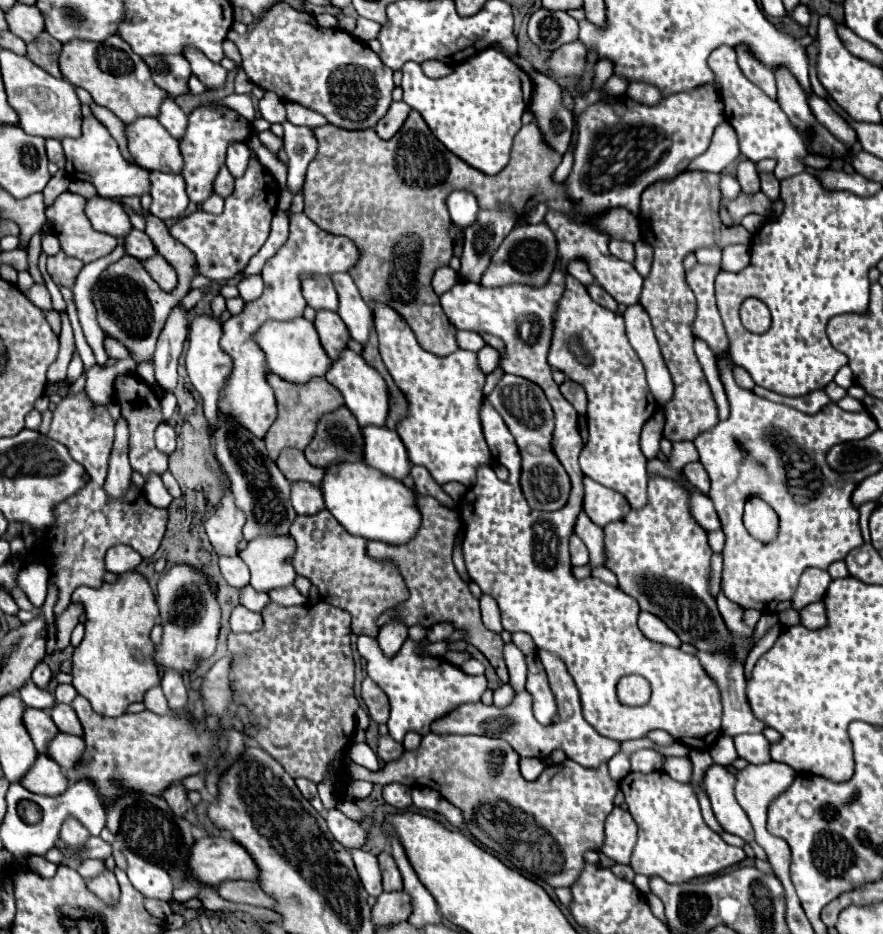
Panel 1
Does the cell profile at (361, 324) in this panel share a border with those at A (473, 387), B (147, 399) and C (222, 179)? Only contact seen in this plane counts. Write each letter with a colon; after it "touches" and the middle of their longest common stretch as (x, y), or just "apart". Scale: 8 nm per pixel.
A: touches (373, 320)
B: apart
C: apart

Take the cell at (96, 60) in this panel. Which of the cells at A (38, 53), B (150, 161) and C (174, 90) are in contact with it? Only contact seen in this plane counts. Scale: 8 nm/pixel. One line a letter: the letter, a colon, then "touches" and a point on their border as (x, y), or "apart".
A: touches (58, 61)
B: touches (142, 117)
C: touches (160, 87)

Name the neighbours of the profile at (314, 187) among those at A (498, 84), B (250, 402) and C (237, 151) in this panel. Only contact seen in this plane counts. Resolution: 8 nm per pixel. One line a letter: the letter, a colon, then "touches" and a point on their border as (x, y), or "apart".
A: touches (458, 155)
B: touches (339, 235)
C: apart

